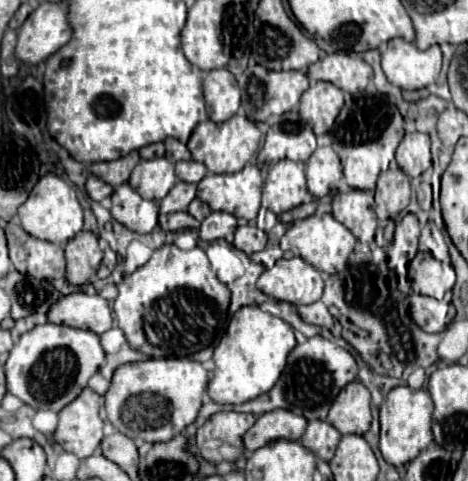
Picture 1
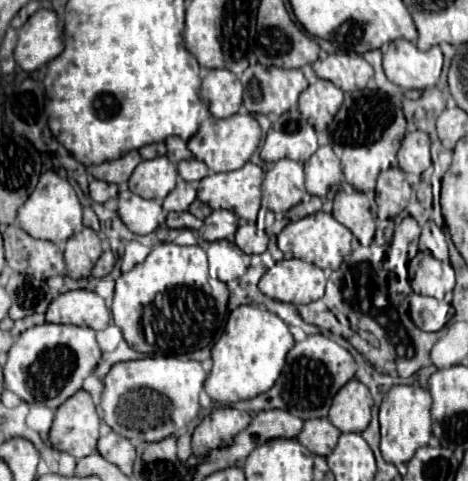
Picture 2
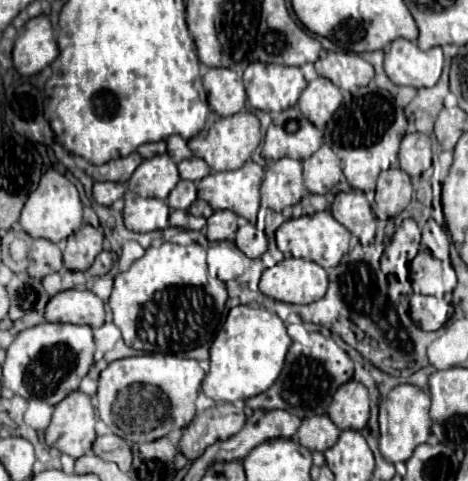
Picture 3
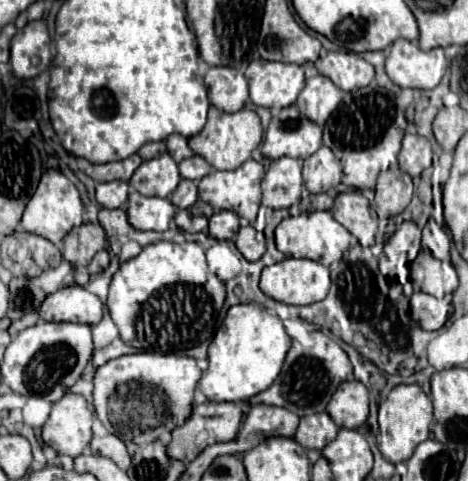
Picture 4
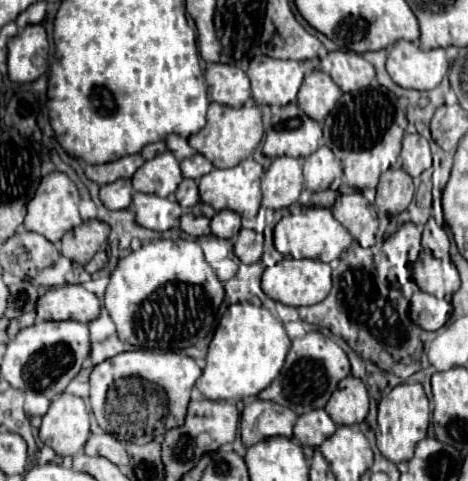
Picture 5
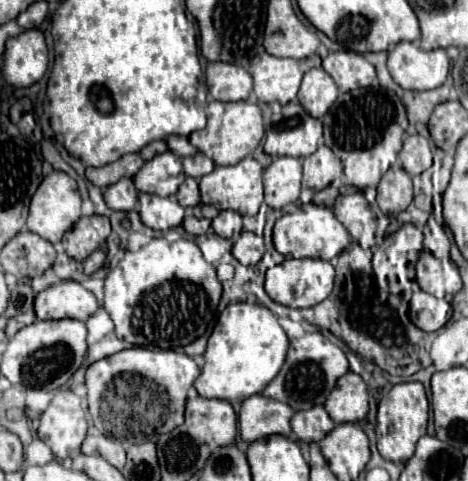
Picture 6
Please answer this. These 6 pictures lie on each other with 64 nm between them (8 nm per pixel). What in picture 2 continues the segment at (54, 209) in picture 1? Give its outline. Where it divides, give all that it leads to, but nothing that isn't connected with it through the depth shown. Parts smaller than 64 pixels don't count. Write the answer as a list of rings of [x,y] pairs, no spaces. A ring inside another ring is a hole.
[[[46,172],[40,176],[40,182],[30,198],[18,208],[18,222],[20,228],[24,228],[32,238],[42,238],[58,244],[82,228],[82,206],[68,180],[60,178],[56,172]]]

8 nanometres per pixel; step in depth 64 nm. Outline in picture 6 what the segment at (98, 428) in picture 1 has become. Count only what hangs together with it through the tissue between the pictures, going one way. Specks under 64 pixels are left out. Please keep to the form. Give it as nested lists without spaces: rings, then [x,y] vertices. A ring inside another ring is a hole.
[[[60,390],[40,418],[38,438],[48,444],[54,456],[68,458],[80,450],[86,430],[88,422],[82,400],[68,390]]]

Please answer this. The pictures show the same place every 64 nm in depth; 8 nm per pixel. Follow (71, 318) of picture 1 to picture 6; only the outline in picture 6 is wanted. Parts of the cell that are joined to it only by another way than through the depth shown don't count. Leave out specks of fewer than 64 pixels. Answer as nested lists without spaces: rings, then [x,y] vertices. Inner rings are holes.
[[[64,280],[38,292],[34,300],[34,310],[38,320],[76,318],[86,322],[98,310],[98,300],[82,284]]]

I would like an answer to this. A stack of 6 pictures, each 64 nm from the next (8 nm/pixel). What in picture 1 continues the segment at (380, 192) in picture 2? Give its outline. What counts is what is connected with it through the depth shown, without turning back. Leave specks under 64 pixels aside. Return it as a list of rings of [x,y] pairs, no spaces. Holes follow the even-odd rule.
[[[402,170],[380,172],[376,186],[376,214],[380,220],[396,218],[410,202],[410,182]]]

